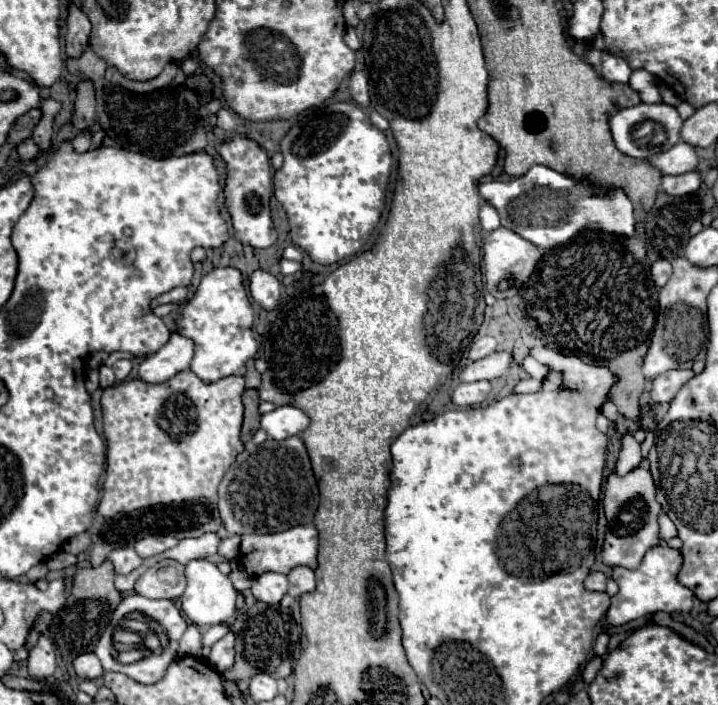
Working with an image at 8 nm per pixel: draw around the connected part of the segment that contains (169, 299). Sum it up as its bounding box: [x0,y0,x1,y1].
[150,287,188,307]

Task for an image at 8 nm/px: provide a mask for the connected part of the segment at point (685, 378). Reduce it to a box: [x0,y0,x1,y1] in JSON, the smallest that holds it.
[652,369,694,403]

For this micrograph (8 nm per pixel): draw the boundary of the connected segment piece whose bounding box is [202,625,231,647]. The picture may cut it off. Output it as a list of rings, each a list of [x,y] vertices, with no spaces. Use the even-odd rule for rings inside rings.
[[[216,625],[208,630],[202,637],[202,645],[211,647],[216,641],[224,637],[231,630],[231,626]]]

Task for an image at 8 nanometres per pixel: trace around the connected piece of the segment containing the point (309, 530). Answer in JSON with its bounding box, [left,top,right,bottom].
[238,525,318,577]

